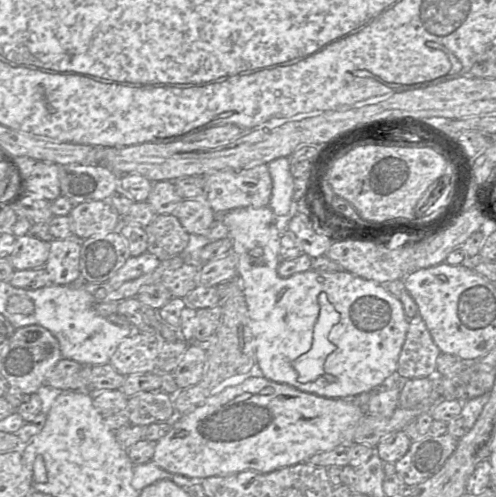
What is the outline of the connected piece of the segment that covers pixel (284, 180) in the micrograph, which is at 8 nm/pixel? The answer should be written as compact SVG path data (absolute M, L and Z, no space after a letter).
M281 157L268 164L272 178L269 207L279 219L288 219L294 212L294 177L289 168L289 158Z

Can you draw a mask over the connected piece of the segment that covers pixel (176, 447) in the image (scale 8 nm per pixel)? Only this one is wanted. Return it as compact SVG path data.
M251 376L239 385L228 387L208 397L204 402L184 415L177 416L172 421L171 430L160 440L156 441L153 460L160 468L183 475L194 480L203 480L211 476L227 476L243 471L272 472L280 468L307 462L315 454L331 451L340 445L351 445L355 428L366 415L366 409L352 399L330 399L302 391L288 384L271 381L264 376Z

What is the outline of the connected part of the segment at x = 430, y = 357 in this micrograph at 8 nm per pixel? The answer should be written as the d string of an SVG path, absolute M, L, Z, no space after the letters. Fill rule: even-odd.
M418 314L409 319L396 376L401 380L437 377L436 361L440 354L424 320Z

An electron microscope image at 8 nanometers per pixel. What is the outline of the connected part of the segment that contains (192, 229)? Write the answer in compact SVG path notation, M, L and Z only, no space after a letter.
M185 199L178 206L175 215L194 239L205 237L214 220L215 212L204 199Z

